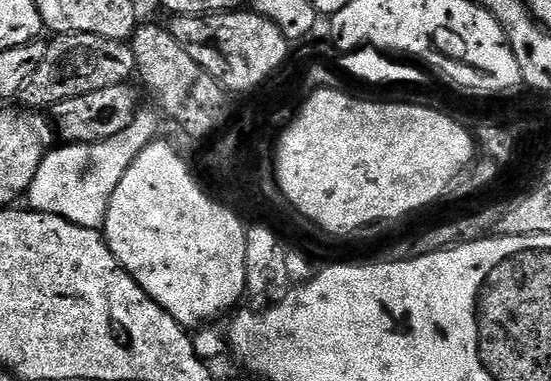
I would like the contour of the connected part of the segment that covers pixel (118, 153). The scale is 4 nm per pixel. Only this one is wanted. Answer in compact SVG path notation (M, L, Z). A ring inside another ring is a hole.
M138 109L133 122L106 142L95 142L91 146L61 144L58 150L50 149L29 185L28 205L44 214L58 214L71 224L101 230L107 220L111 196L115 188L119 188L119 180L123 180L123 172L127 172L142 148L158 137L158 111L153 110Z

